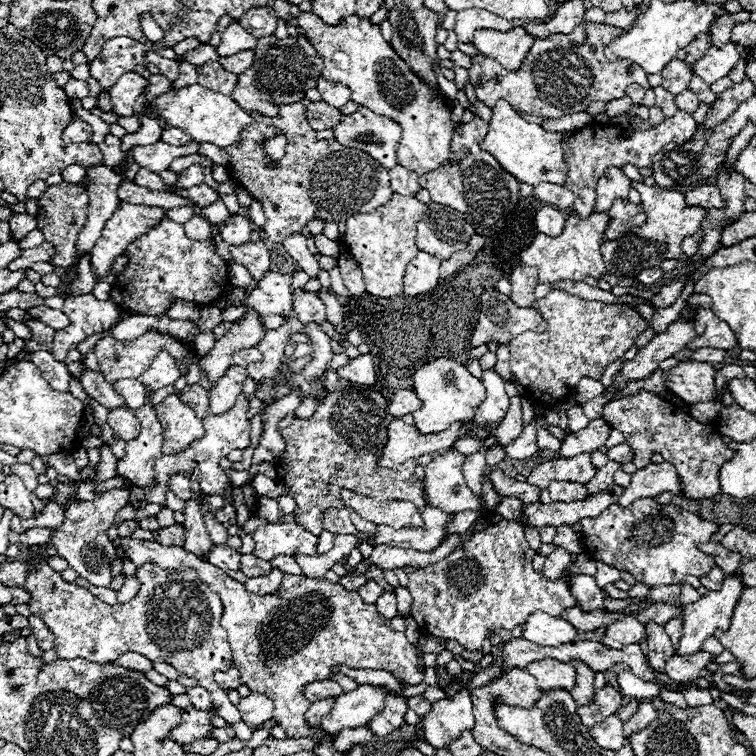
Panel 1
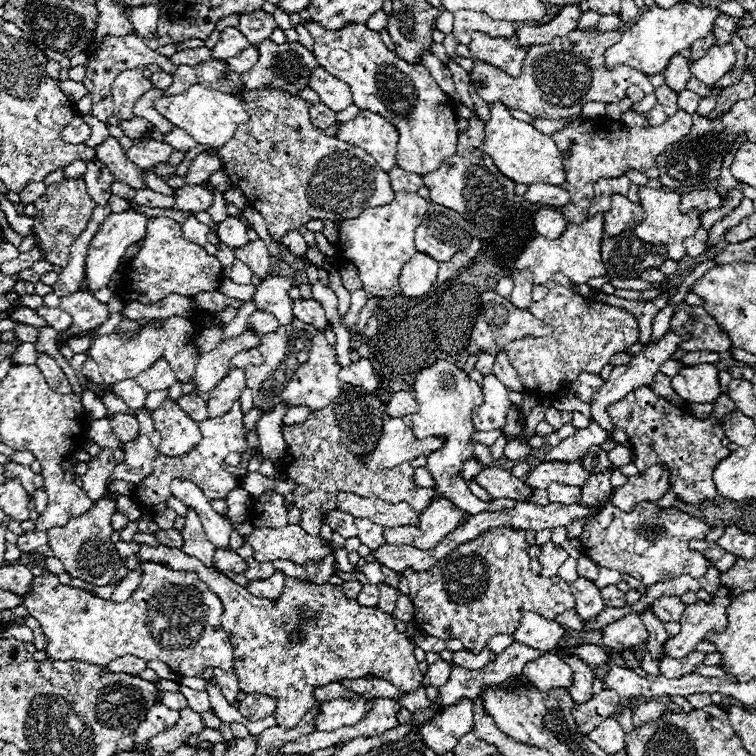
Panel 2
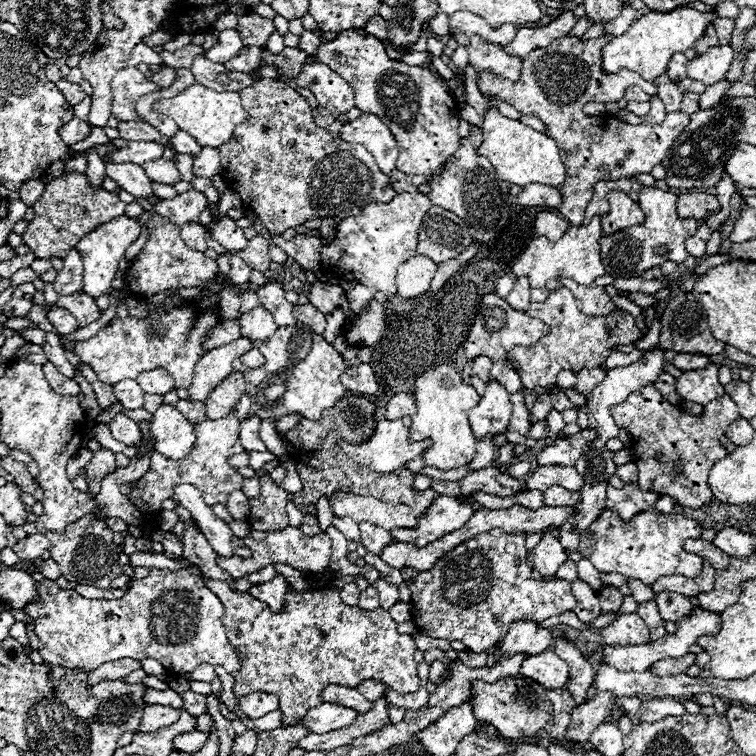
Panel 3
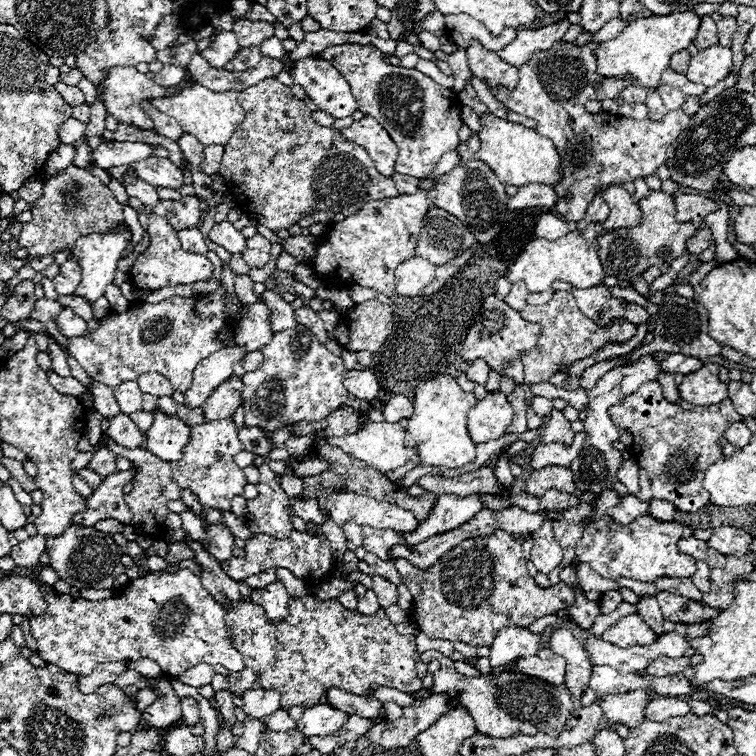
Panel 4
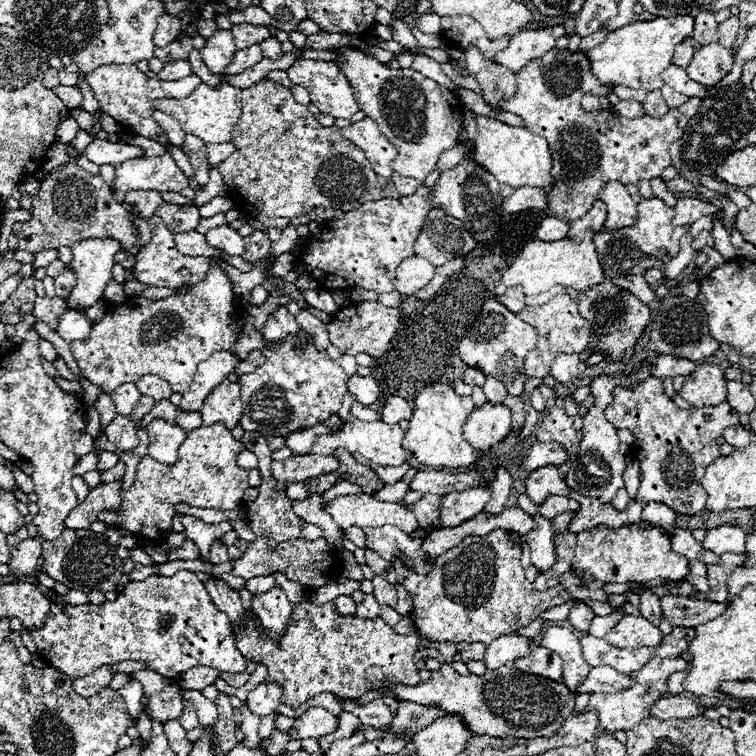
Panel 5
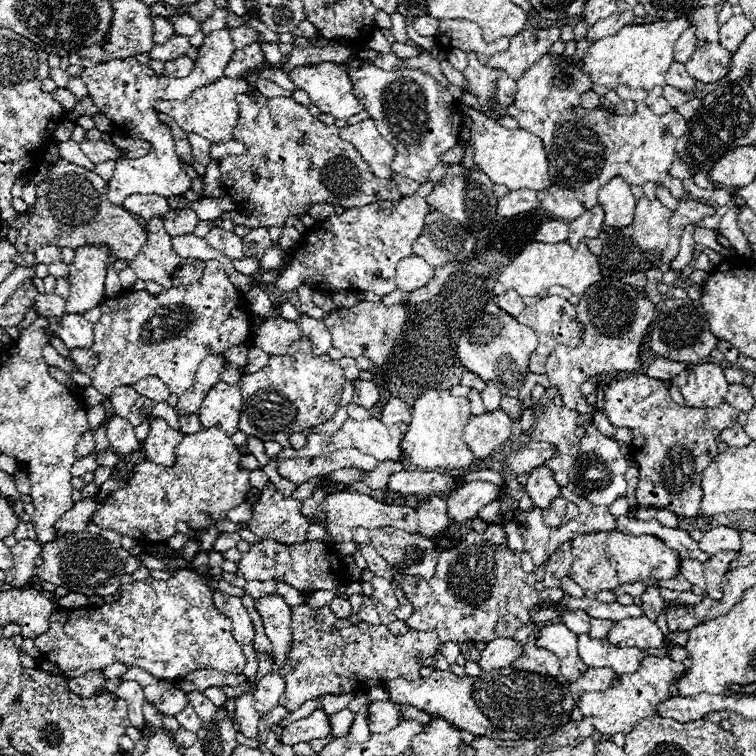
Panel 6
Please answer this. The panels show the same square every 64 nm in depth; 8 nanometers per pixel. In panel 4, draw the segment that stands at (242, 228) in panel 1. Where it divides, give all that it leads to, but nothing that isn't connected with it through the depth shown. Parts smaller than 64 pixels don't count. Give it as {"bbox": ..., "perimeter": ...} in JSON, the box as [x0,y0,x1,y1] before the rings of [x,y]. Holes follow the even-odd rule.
{"bbox":[208,220,246,254],"perimeter":[[[228,220],[214,224],[208,232],[208,240],[222,246],[230,254],[242,254],[242,250],[246,248],[246,238]]]}

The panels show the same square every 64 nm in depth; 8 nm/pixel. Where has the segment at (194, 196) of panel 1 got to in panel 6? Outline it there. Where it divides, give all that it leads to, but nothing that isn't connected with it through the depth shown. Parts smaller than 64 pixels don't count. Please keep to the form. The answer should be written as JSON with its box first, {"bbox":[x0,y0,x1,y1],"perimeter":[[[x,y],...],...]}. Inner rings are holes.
{"bbox":[164,210,198,236],"perimeter":[[[170,210],[170,214],[164,218],[164,228],[170,236],[184,236],[192,234],[198,224],[198,216],[194,210]]]}

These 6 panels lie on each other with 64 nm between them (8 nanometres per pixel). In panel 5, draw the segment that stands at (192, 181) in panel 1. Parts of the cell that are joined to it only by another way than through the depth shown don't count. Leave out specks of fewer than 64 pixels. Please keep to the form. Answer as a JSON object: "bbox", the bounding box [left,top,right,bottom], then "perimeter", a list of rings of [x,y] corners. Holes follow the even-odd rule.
{"bbox":[208,142,238,166],"perimeter":[[[226,142],[226,144],[208,144],[208,162],[210,162],[210,166],[218,166],[226,156],[230,156],[236,150],[238,148],[232,142]]]}

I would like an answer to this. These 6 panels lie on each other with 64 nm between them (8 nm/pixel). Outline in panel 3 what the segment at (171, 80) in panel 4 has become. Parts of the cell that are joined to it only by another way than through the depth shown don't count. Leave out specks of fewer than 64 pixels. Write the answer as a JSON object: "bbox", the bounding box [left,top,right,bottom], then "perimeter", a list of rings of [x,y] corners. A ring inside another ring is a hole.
{"bbox":[152,66,176,88],"perimeter":[[[162,66],[162,70],[158,74],[152,76],[152,82],[156,82],[160,88],[168,88],[176,78],[176,70],[170,66]]]}

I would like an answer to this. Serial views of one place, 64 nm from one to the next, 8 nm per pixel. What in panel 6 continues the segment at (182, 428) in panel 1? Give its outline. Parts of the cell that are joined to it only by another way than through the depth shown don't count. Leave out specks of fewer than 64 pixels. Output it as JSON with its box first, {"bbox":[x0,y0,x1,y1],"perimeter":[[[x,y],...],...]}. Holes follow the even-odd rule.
{"bbox":[144,420,182,468],"perimeter":[[[154,420],[150,426],[150,432],[144,440],[144,452],[146,452],[146,460],[160,464],[164,468],[174,466],[176,456],[174,456],[174,448],[182,442],[182,434],[178,434],[176,430],[172,430],[164,420]]]}

